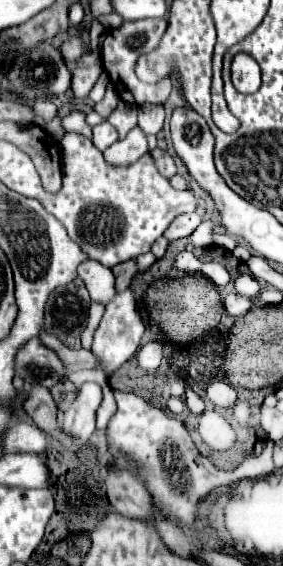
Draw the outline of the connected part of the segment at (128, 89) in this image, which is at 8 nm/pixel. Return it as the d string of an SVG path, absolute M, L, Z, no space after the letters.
M143 19L143 21L125 21L119 29L115 31L107 31L107 37L103 41L103 47L101 47L101 59L105 59L105 71L109 73L111 77L111 83L115 85L119 97L125 101L125 103L131 103L131 105L145 105L145 103L165 103L169 95L163 95L163 85L167 83L169 85L169 93L171 93L171 81L169 79L163 79L159 81L157 85L149 85L149 83L143 83L141 79L137 79L135 75L135 65L137 65L137 59L145 53L151 53L153 49L159 47L159 41L161 37L165 35L167 31L167 21L165 19Z

